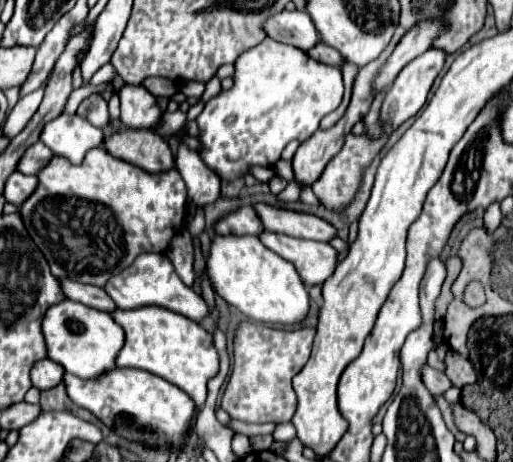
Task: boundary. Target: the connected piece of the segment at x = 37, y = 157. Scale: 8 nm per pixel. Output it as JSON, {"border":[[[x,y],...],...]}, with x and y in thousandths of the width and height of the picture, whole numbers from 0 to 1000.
{"border":[[[68,310],[64,318],[57,318],[45,335],[45,344],[37,348],[33,366],[45,370],[49,379],[72,379],[76,366],[84,357],[92,357],[92,348],[99,348],[99,323],[92,323],[84,310]]]}

